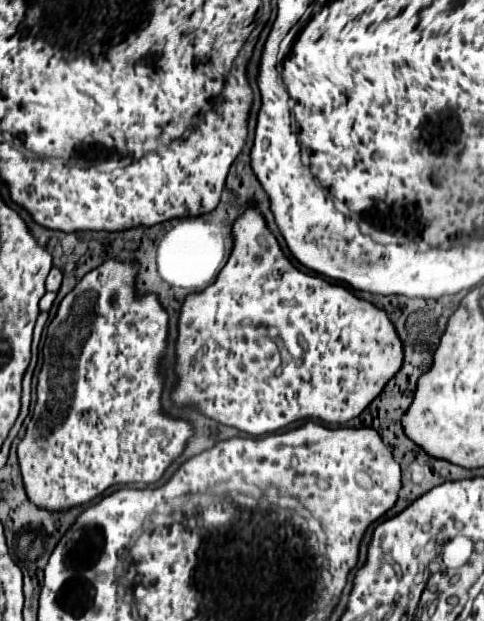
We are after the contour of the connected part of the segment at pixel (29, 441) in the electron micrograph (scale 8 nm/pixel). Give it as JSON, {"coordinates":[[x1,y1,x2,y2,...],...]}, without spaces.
{"coordinates":[[106,260,102,266,96,270,88,272,76,288,60,302,56,318,48,326,48,340,44,342,44,366,38,376,38,402,34,406,32,422,26,428,26,436,18,446,18,462,22,470,22,478,26,484,26,492,30,502,38,504,38,508,46,508,52,512,58,510,68,510,76,504,90,502,98,498,106,488,112,484,116,486,126,486,126,484,154,484,160,480,164,470,170,466,174,458,178,458,192,436,192,428,184,420,174,420,173,417,163,413,161,409,161,395,165,386,165,373,160,368,160,360,163,358,168,339,168,314,160,306,158,298,154,294,148,294,144,298,136,298,136,288,134,288,134,276,138,272,136,264,120,264,114,260]]}

